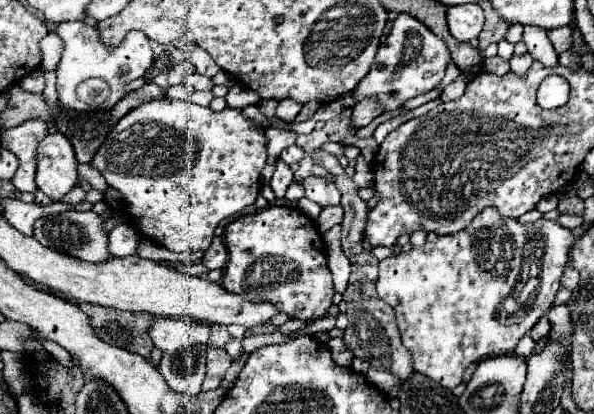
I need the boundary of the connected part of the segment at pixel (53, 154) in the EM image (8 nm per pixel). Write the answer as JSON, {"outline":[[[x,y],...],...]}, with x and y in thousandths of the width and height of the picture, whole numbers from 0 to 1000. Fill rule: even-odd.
{"outline":[[[99,319],[79,324],[72,333],[72,343],[66,343],[66,353],[62,353],[62,454],[72,459],[89,488],[103,483],[126,449],[130,396],[133,391],[126,382],[120,343]]]}

